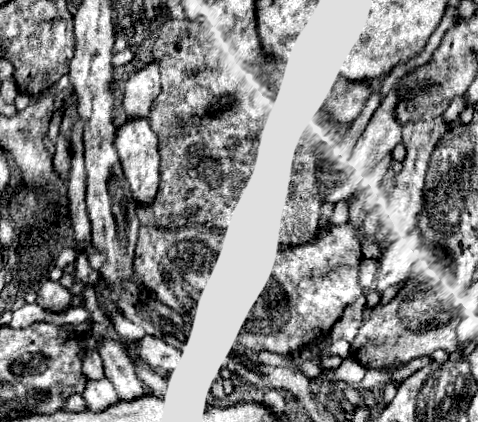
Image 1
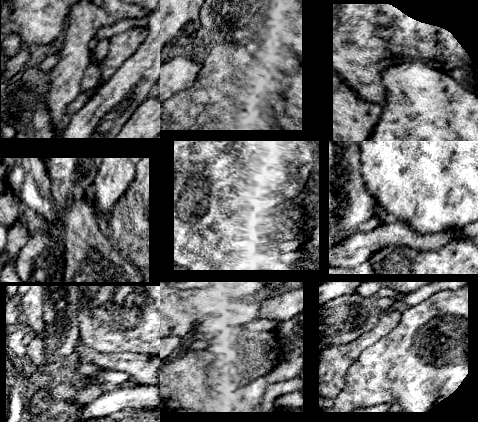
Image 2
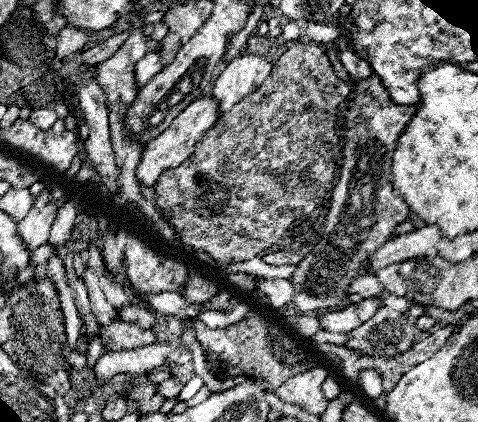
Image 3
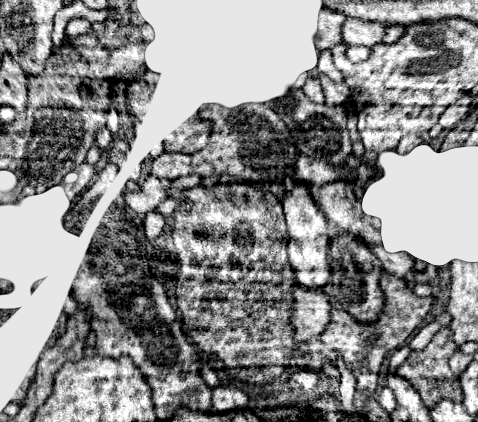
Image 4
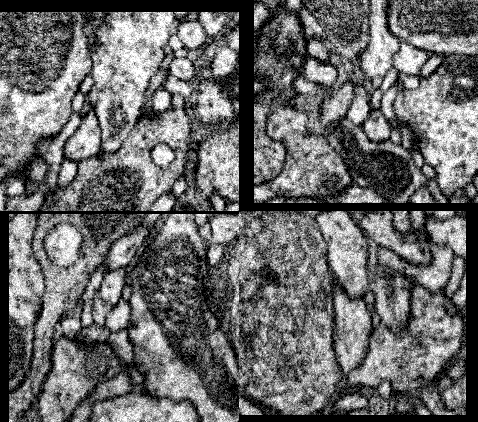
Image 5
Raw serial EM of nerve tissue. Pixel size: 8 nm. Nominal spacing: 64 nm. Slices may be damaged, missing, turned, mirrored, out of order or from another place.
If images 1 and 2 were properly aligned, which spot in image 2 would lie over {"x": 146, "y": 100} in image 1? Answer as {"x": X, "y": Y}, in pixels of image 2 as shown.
{"x": 174, "y": 81}

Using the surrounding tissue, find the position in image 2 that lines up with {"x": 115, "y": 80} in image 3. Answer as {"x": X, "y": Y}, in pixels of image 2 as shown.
{"x": 62, "y": 95}

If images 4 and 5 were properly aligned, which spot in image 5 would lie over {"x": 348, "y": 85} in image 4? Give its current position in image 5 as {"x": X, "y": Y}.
{"x": 407, "y": 115}

